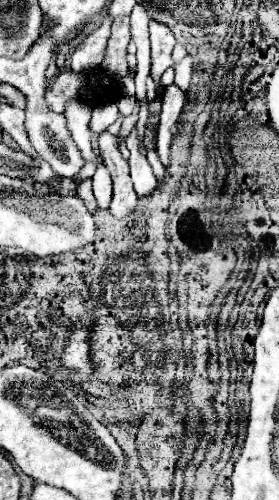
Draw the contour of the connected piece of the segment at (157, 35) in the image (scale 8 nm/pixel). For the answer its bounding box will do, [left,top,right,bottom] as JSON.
[148,18,176,84]

